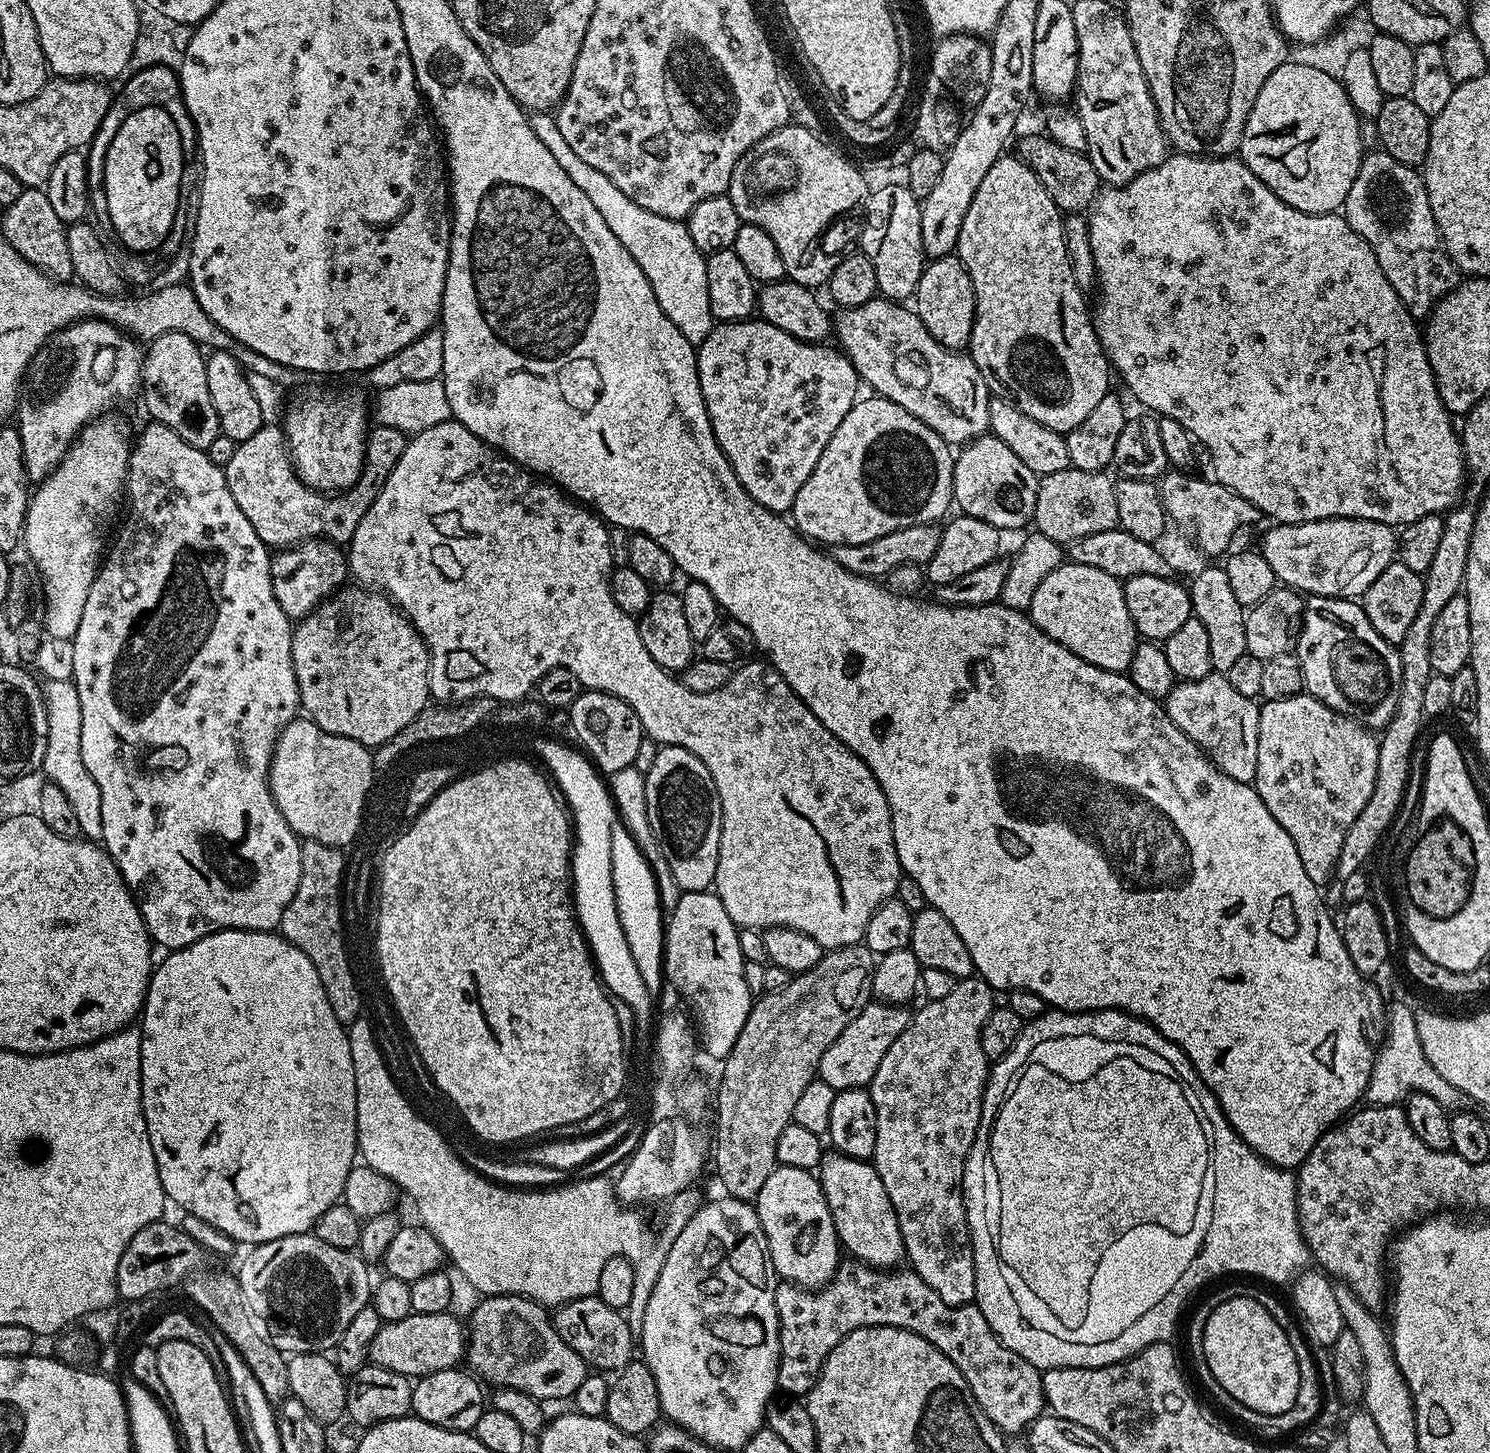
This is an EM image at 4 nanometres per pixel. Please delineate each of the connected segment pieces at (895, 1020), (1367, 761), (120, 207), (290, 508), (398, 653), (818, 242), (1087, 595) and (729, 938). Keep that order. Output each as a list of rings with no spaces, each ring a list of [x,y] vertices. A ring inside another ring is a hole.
[[[869,1002],[858,1014],[858,1018],[854,1018],[850,1026],[846,1026],[846,1030],[838,1034],[838,1038],[834,1038],[830,1050],[822,1054],[819,1079],[824,1079],[825,1086],[836,1092],[844,1092],[847,1088],[867,1089],[886,1050],[890,1050],[890,1046],[894,1046],[894,1038],[898,1038],[898,1034],[906,1030],[910,1019],[908,1010],[904,1006]]]
[[[1307,694],[1264,700],[1260,704],[1258,770],[1254,787],[1262,802],[1266,802],[1266,810],[1278,818],[1278,826],[1290,834],[1306,875],[1317,886],[1324,886],[1328,879],[1333,879],[1346,830],[1350,830],[1354,818],[1362,814],[1362,806],[1370,802],[1374,774],[1378,774],[1378,740],[1356,720],[1330,710],[1330,706]]]
[[[146,106],[145,109],[136,110],[122,122],[122,126],[118,127],[118,132],[114,134],[114,142],[110,142],[110,150],[106,150],[106,162],[104,163],[104,189],[106,190],[106,206],[110,214],[110,222],[112,223],[112,232],[117,236],[132,254],[148,254],[144,252],[152,252],[156,247],[163,245],[168,238],[168,224],[172,224],[172,208],[176,208],[176,180],[180,180],[180,169],[185,166],[186,158],[182,154],[182,146],[185,141],[180,137],[180,128],[176,125],[176,120],[171,116],[172,113],[167,107],[155,108],[154,106]]]
[[[265,423],[251,438],[239,441],[232,451],[230,462],[222,465],[226,486],[238,502],[238,510],[250,518],[254,534],[262,538],[269,549],[283,550],[306,540],[323,538],[341,546],[347,545],[358,522],[370,510],[374,498],[378,498],[380,487],[386,482],[390,470],[402,458],[409,437],[394,426],[379,425],[368,434],[364,447],[364,465],[356,484],[345,492],[325,494],[305,486],[292,469],[292,458],[284,439],[284,430],[279,423]]]
[[[341,586],[328,599],[323,600],[305,620],[299,621],[292,630],[292,661],[294,662],[294,678],[298,682],[300,707],[306,713],[307,719],[313,720],[322,730],[330,734],[338,734],[342,738],[350,738],[354,742],[372,750],[378,744],[385,744],[398,730],[410,726],[422,709],[429,707],[430,693],[428,691],[428,646],[412,625],[411,620],[389,600],[383,592],[377,592],[363,586]]]
[[[789,122],[758,141],[738,162],[738,166],[734,166],[726,195],[730,202],[734,202],[734,210],[738,210],[743,223],[758,226],[770,234],[774,246],[778,246],[778,254],[782,254],[785,277],[816,290],[819,284],[820,287],[827,285],[838,262],[850,255],[848,243],[851,240],[853,243],[854,229],[858,224],[852,212],[859,213],[870,195],[870,187],[856,168],[859,167],[843,151],[819,141],[802,126]]]
[[[1065,562],[1038,585],[1030,609],[1032,621],[1054,642],[1102,670],[1127,673],[1138,643],[1119,579],[1094,566]]]
[[[715,891],[681,894],[678,898],[678,906],[666,920],[663,975],[667,983],[672,983],[680,991],[681,998],[688,1003],[687,1011],[699,1032],[699,1047],[703,1051],[705,1048],[716,1062],[723,1062],[730,1054],[730,1050],[734,1050],[734,1042],[738,1042],[738,1034],[742,1034],[742,1026],[746,1026],[746,1018],[754,1003],[754,994],[746,986],[744,961],[742,950],[738,950],[736,923],[732,921],[730,914],[726,914],[726,906],[722,906]]]

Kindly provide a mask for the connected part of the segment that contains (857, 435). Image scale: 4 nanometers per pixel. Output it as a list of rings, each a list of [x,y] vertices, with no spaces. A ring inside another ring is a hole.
[[[868,394],[865,400],[864,397],[857,399],[850,414],[842,418],[830,442],[826,442],[818,466],[814,466],[810,478],[802,482],[802,490],[798,490],[798,498],[794,498],[790,509],[791,523],[809,541],[828,544],[824,546],[874,542],[874,538],[894,534],[894,530],[906,530],[906,526],[935,524],[949,515],[948,507],[951,509],[954,504],[953,463],[953,449],[939,434],[930,430],[930,426],[885,396]]]

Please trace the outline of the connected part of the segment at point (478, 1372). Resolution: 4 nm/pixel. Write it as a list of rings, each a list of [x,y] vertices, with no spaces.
[[[485,1296],[479,1301],[481,1304],[477,1306],[472,1312],[472,1317],[467,1317],[466,1331],[468,1334],[468,1347],[466,1349],[466,1364],[469,1369],[481,1381],[487,1382],[489,1380],[492,1386],[496,1388],[513,1388],[514,1390],[522,1390],[522,1394],[530,1394],[534,1399],[541,1402],[549,1402],[548,1400],[560,1400],[563,1398],[570,1398],[578,1390],[579,1384],[582,1383],[582,1378],[586,1378],[590,1374],[590,1369],[585,1364],[584,1359],[575,1352],[567,1344],[566,1341],[558,1334],[558,1330],[552,1325],[552,1317],[549,1309],[542,1304],[536,1304],[533,1300],[527,1300],[525,1296]]]

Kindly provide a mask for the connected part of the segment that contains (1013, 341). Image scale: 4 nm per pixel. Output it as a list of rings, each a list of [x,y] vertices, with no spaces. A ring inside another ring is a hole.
[[[1002,154],[996,159],[994,166],[986,170],[986,178],[982,178],[982,186],[978,186],[978,194],[974,194],[974,202],[970,202],[970,210],[966,210],[966,218],[962,218],[962,234],[958,234],[956,252],[964,264],[964,269],[970,274],[970,282],[974,286],[976,295],[976,317],[972,327],[970,355],[972,361],[978,366],[978,370],[982,370],[982,378],[986,378],[989,393],[1008,400],[1011,404],[1016,404],[1018,410],[1022,410],[1022,414],[1030,414],[1034,422],[1042,422],[1042,426],[1055,432],[1067,434],[1070,430],[1077,428],[1090,415],[1090,410],[1094,410],[1094,406],[1098,406],[1098,402],[1102,402],[1102,398],[1109,395],[1110,365],[1108,357],[1104,354],[1104,347],[1100,345],[1100,340],[1096,337],[1096,325],[1090,315],[1090,304],[1084,301],[1087,300],[1085,293],[1081,292],[1078,286],[1077,273],[1066,254],[1064,216],[1054,202],[1054,198],[1046,194],[1042,182],[1038,182],[1034,170],[1030,170],[1030,166],[1026,166],[1026,162],[1019,156]]]

